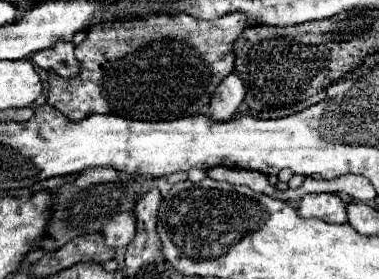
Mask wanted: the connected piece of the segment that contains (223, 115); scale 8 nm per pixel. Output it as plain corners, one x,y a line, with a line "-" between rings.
231,73
227,79
223,79
223,83
215,89
215,95
211,97
209,117
215,121
233,119
233,113
241,105
243,97
245,97
243,83
235,73

